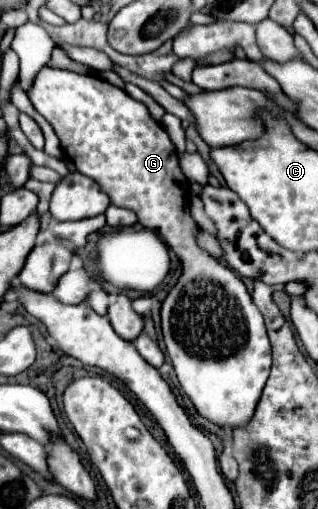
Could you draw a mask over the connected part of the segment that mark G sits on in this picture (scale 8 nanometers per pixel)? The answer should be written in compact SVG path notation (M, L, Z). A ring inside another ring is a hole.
M44 66L38 72L28 96L34 108L52 124L64 154L76 164L78 172L98 182L114 206L136 212L138 222L144 228L154 230L180 258L182 276L162 304L164 344L176 370L180 388L192 400L198 414L212 424L228 428L246 426L254 416L254 408L270 374L270 340L264 328L264 318L254 306L244 282L226 264L212 258L196 244L198 224L192 220L188 208L188 180L178 166L176 148L168 132L150 116L142 102L92 74L76 74L70 70L54 70Z

